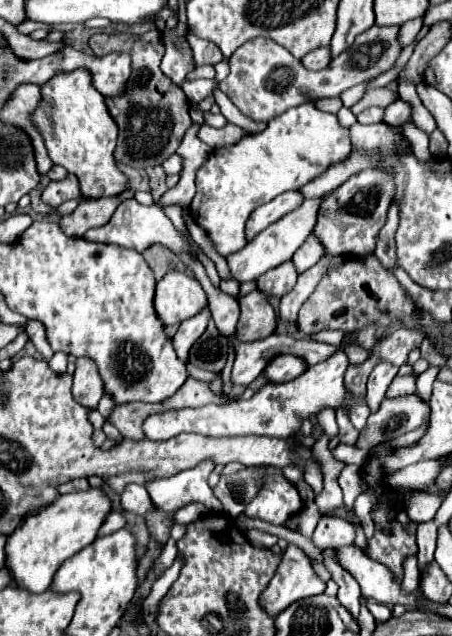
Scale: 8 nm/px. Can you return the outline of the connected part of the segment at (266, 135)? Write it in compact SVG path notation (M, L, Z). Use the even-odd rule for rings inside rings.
M313 101L287 109L283 115L275 117L273 121L267 123L267 129L261 133L253 133L243 137L239 143L213 149L207 157L207 161L199 167L197 171L197 193L189 205L189 213L193 221L207 233L209 241L213 243L215 251L221 257L227 257L229 253L239 251L247 239L245 239L245 223L251 211L255 211L259 205L265 201L275 199L277 195L291 191L291 189L301 189L313 177L319 177L329 169L329 165L337 165L337 161L345 161L351 153L351 143L349 143L349 131L343 129L333 113L317 111Z

